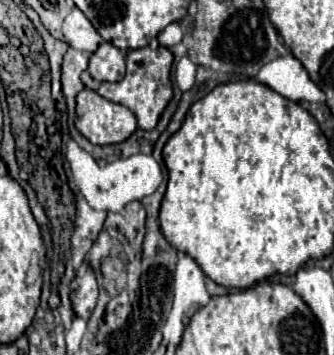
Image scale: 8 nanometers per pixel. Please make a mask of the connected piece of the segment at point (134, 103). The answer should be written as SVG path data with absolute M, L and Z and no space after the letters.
M145 46L139 50L131 50L127 54L127 74L121 82L103 82L97 90L103 98L127 106L135 118L139 128L153 130L173 98L173 54L165 46Z

